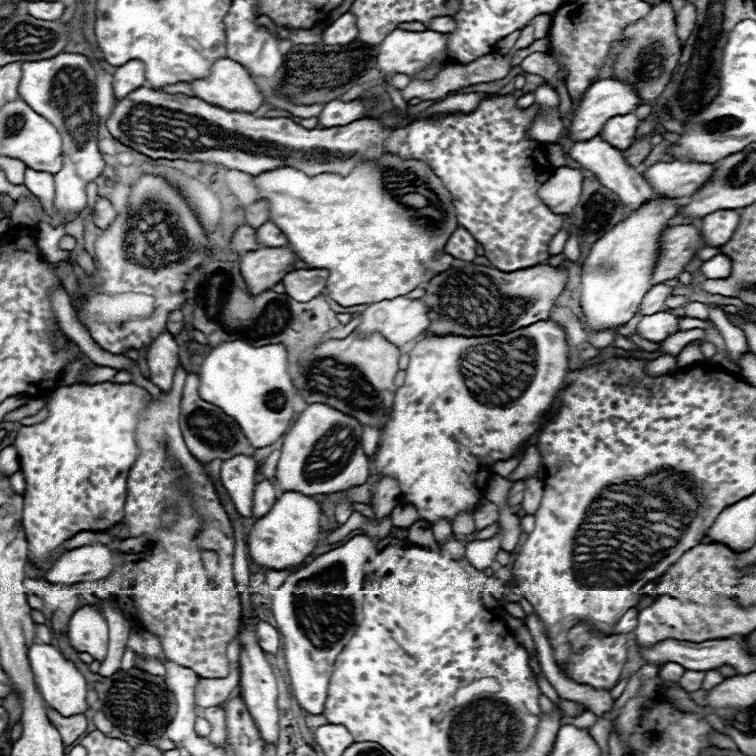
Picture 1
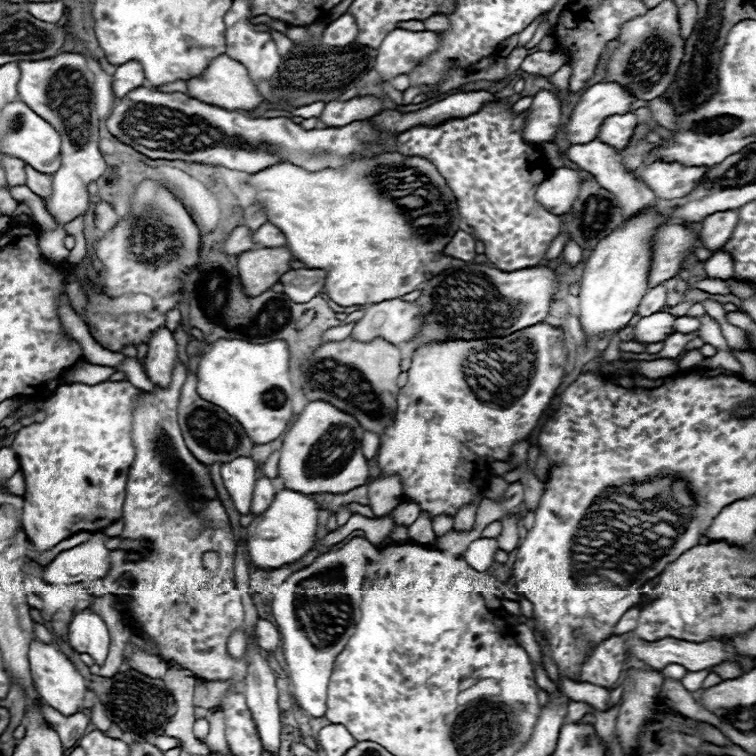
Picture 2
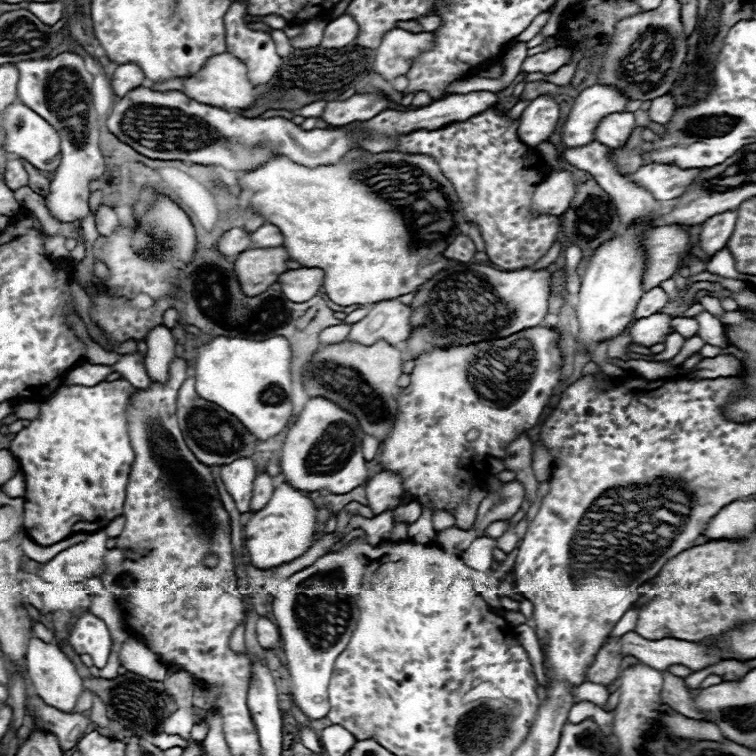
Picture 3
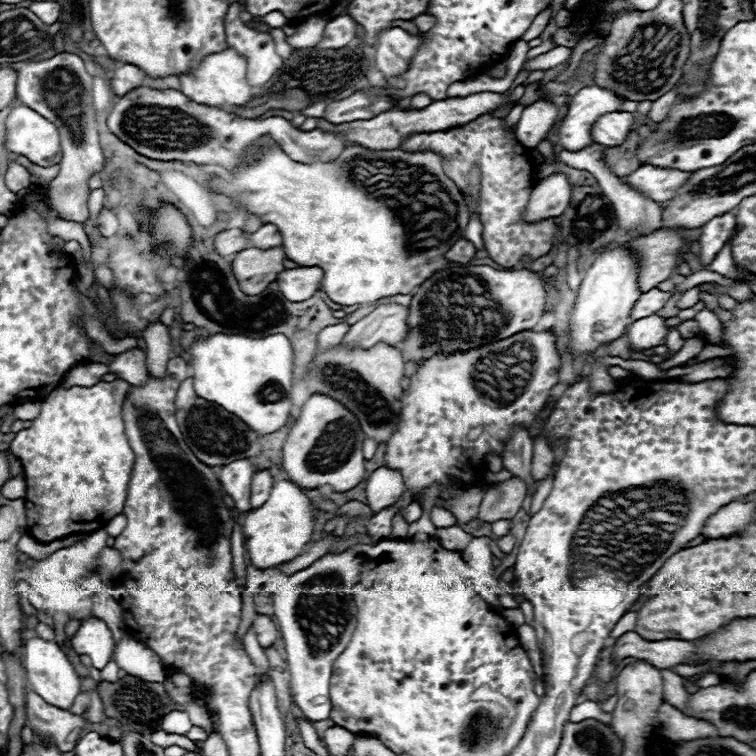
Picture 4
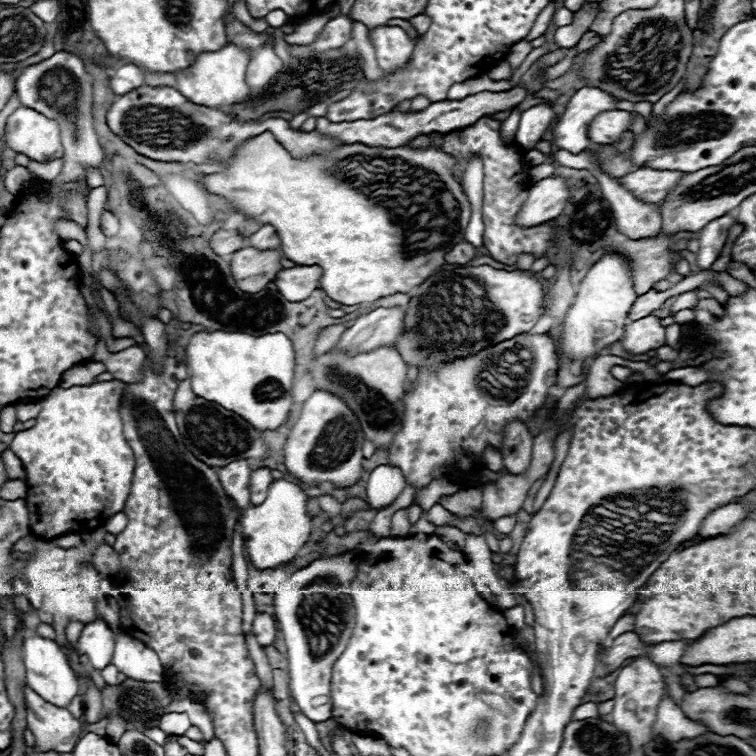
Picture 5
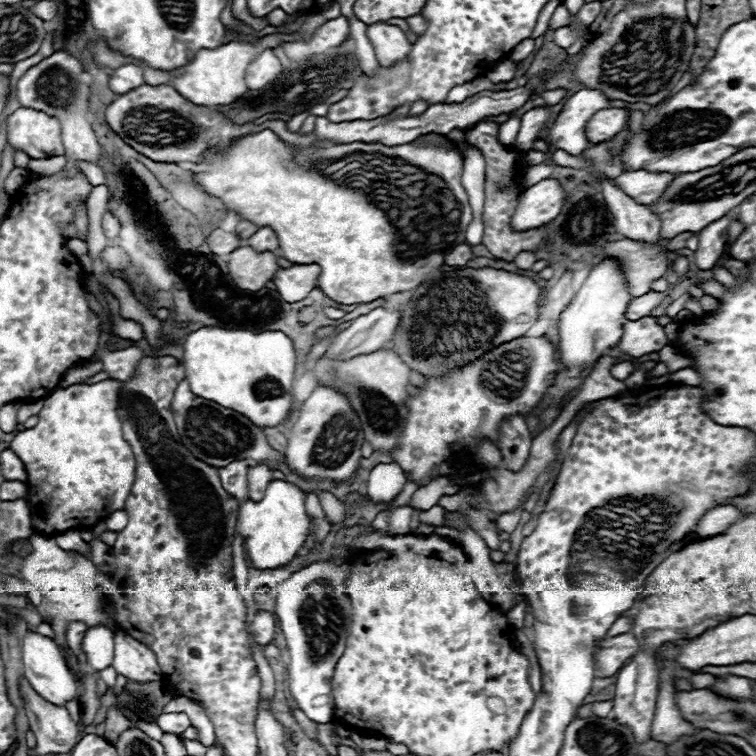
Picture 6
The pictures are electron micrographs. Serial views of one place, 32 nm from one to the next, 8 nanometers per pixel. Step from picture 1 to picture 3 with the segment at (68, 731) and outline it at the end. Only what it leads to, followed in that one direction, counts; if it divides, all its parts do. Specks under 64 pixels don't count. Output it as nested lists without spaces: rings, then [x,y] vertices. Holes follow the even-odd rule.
[[[28,694],[28,714],[38,718],[38,728],[52,732],[58,738],[58,744],[64,752],[72,750],[78,744],[78,740],[84,736],[86,726],[90,724],[86,716],[60,712],[58,708],[44,704],[44,700],[40,700],[36,694]]]

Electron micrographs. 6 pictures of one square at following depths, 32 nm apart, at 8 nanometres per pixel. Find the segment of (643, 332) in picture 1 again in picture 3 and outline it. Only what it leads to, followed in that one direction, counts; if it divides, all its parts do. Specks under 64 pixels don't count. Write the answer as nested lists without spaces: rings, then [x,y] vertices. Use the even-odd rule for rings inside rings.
[[[652,314],[648,318],[636,320],[634,324],[630,324],[632,344],[650,348],[654,344],[664,342],[666,336],[672,332],[670,320],[672,320],[672,316],[666,316],[666,314]]]

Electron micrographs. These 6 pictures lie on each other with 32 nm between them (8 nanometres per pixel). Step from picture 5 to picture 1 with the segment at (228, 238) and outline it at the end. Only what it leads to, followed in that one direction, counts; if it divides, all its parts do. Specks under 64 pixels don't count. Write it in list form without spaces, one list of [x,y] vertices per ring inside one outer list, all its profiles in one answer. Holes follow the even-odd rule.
[[[240,226],[240,228],[234,232],[232,240],[230,240],[230,250],[236,252],[236,254],[242,254],[242,252],[260,248],[260,244],[256,242],[254,234],[256,234],[254,228],[250,228],[250,226]]]

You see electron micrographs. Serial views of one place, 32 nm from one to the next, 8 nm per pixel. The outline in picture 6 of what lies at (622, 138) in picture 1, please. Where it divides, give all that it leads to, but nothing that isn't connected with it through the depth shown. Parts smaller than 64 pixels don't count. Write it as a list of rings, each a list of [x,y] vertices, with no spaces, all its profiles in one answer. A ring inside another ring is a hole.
[[[604,108],[604,110],[596,112],[592,116],[592,120],[588,120],[584,132],[592,144],[598,144],[598,142],[606,142],[606,140],[614,138],[626,126],[628,126],[628,110]]]

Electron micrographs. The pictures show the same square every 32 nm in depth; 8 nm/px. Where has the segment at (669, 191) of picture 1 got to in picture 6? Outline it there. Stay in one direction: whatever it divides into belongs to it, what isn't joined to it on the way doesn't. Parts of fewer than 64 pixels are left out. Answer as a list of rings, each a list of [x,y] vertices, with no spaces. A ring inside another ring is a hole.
[[[646,170],[636,172],[624,172],[614,178],[614,184],[622,188],[628,196],[632,196],[640,204],[652,204],[656,202],[666,186],[676,178],[678,174],[654,174]]]

